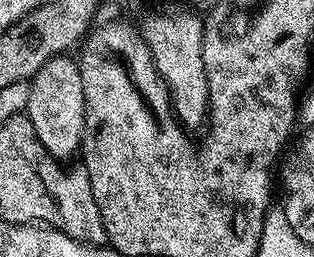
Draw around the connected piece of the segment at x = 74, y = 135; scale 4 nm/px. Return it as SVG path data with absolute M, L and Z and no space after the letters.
M58 56L47 60L29 82L29 104L27 113L39 140L49 154L66 160L81 149L81 136L85 132L85 105L81 67L69 56Z

